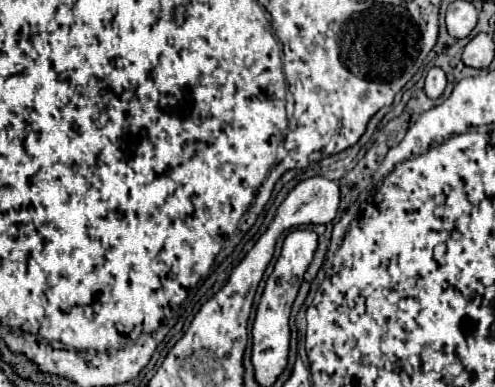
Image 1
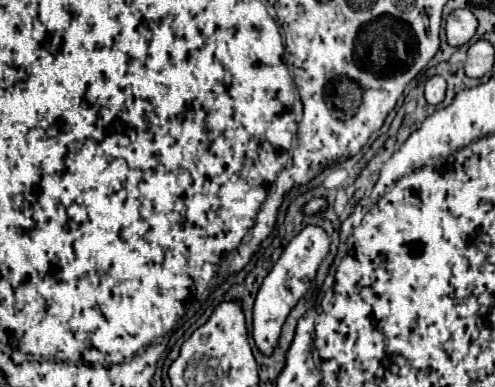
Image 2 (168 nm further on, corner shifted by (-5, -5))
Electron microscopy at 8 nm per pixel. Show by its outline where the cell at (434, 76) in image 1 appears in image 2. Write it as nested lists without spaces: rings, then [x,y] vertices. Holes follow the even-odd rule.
[[[432,76],[428,78],[426,86],[424,86],[424,98],[428,104],[438,106],[444,100],[446,94],[446,80],[442,76]]]

